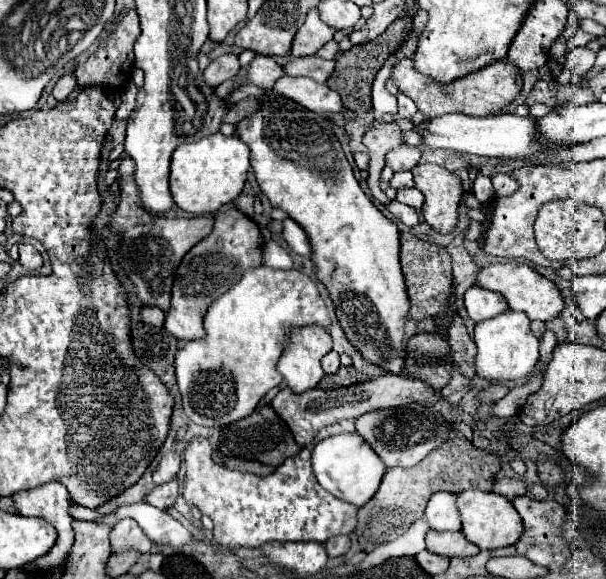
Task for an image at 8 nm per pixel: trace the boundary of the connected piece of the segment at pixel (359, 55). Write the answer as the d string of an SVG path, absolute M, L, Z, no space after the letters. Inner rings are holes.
M397 19L395 23L391 23L383 35L379 35L379 39L373 39L371 43L361 43L361 45L353 45L349 51L341 51L335 57L335 71L331 73L331 77L327 79L327 85L337 91L343 99L345 109L353 111L357 117L363 117L371 111L371 83L377 75L377 71L381 69L381 65L387 61L387 57L391 55L391 51L397 47L397 43L403 39L403 31L405 31L405 23L407 19Z

